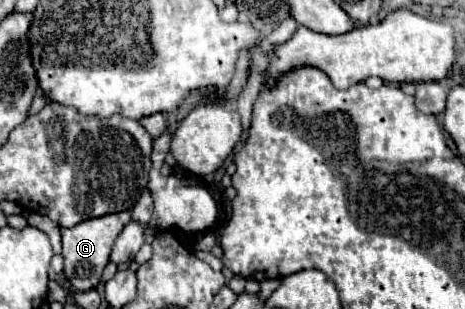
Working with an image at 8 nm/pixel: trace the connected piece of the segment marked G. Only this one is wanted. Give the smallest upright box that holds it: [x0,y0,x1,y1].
[61,211,131,291]

